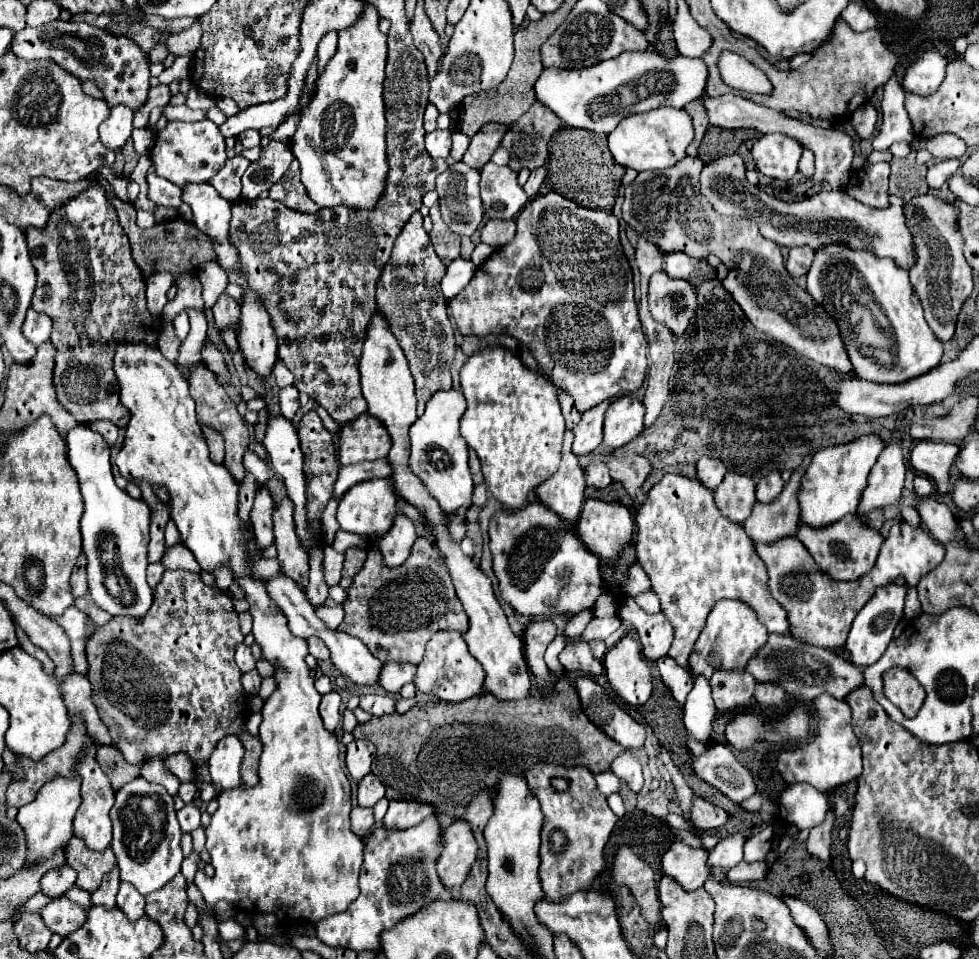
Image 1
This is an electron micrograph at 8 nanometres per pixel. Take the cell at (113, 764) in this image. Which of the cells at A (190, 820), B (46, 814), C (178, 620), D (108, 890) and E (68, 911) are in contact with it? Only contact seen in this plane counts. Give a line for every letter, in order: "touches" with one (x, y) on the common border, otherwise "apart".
A: apart
B: apart
C: touches (123, 755)
D: apart
E: apart

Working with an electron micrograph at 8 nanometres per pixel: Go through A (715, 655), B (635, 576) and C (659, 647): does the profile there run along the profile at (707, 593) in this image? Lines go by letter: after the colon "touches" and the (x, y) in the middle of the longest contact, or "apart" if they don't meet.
A: touches (709, 614)
B: touches (646, 573)
C: touches (672, 630)

